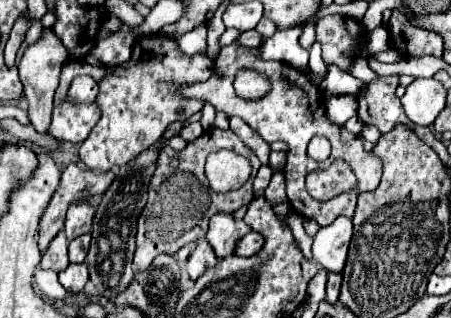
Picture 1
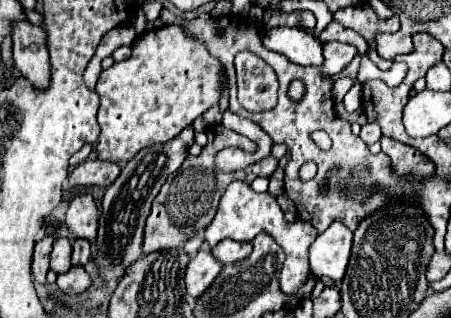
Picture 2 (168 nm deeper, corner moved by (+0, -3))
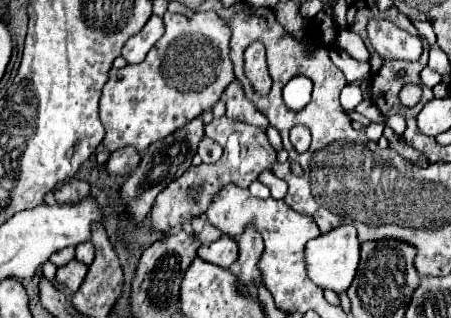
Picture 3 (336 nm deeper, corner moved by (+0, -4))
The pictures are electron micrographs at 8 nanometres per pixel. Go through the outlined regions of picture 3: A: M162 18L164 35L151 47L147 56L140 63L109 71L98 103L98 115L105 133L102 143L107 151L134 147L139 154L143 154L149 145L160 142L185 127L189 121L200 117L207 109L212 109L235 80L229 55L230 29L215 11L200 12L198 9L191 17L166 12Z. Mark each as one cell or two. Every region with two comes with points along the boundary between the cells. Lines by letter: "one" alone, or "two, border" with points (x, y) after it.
A: one

